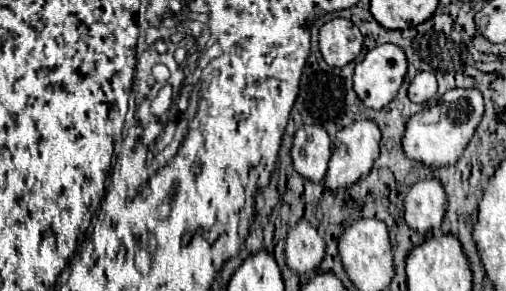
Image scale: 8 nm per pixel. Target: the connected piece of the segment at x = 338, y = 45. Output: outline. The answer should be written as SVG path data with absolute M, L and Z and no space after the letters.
M334 18L320 28L320 52L328 66L342 68L362 50L360 30L346 18Z

